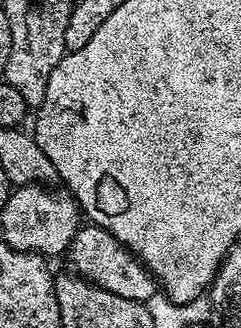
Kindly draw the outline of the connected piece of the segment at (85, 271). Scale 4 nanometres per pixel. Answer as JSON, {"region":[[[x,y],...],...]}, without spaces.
{"region":[[[83,224],[72,239],[64,257],[65,260],[70,260],[69,268],[79,277],[91,281],[93,285],[98,285],[104,291],[112,291],[112,295],[120,295],[120,299],[146,303],[155,296],[156,282],[150,276],[149,269],[129,249],[125,249],[111,233],[104,231],[104,227]]]}

